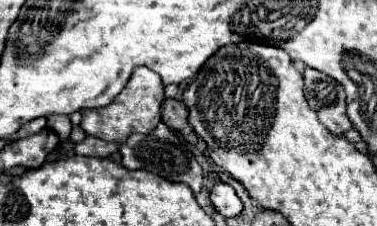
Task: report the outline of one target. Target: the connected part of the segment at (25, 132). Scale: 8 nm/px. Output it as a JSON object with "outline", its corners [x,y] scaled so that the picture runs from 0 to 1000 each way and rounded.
{"outline":[[[93,522],[93,531],[72,540],[72,549],[61,549],[61,558],[45,575],[45,593],[50,593],[50,611],[66,611],[66,602],[77,602],[77,593],[93,593],[93,584],[114,575],[114,558],[119,558],[119,522]]]}

